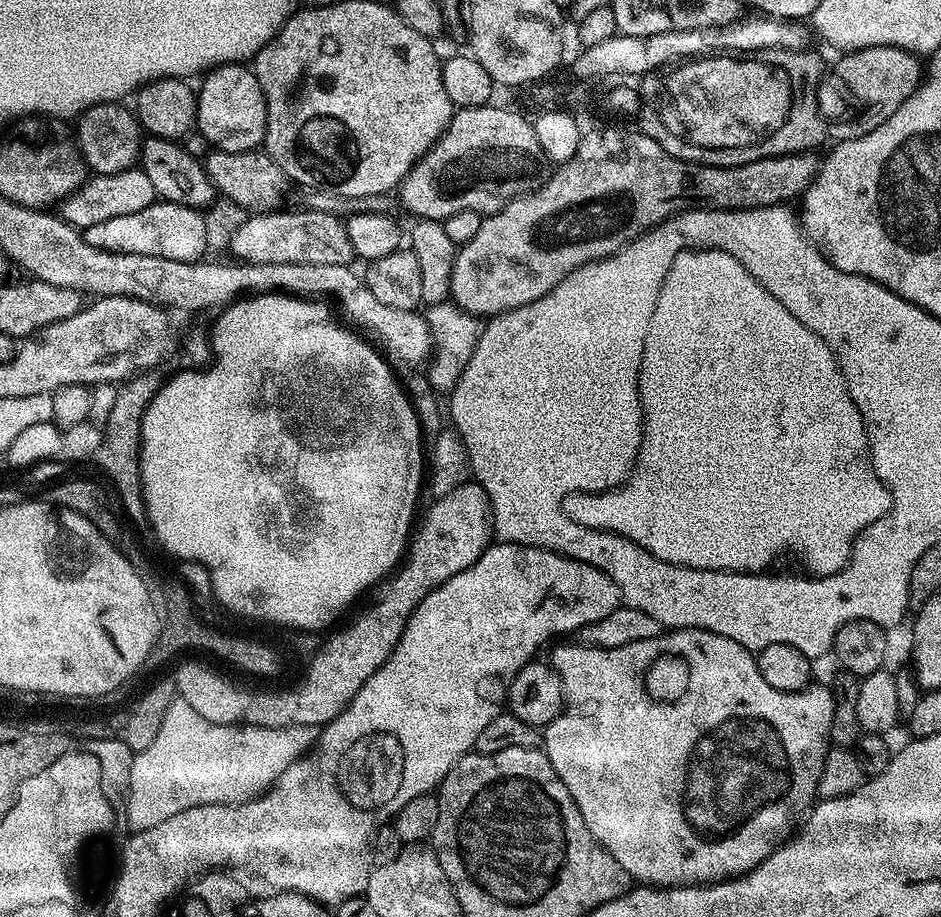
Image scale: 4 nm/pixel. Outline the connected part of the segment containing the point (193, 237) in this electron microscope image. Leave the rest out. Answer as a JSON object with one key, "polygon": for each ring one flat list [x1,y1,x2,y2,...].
{"polygon":[[157,202,146,206,146,210,138,210,138,214,122,214,122,218,98,222,98,226,83,229,82,235,90,246,107,252,154,254,154,258,174,258,174,262,195,264,203,261,208,252,204,219,197,209,184,204]]}

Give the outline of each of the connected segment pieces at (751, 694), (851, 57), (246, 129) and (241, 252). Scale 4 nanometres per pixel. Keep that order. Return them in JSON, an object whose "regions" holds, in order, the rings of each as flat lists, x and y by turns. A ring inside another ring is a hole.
{"regions":[[[705,628,664,630,656,637,617,648,594,648,580,642,559,644,555,645,557,648,552,652,550,663,564,684,563,711,543,729,542,751,550,758,558,778,566,782,566,790,570,790,574,802,582,810,582,818,596,841,628,871,633,881,648,886,679,888,707,886,743,876,746,872,753,872,797,831,800,815,804,811,805,815,813,807,820,792,820,779,830,751,836,702,831,687,823,688,816,682,801,692,774,690,774,686,768,685,766,678,758,674,753,653,738,642,722,638,722,634,714,634]],[[870,46,869,48,858,48,848,50,843,53,844,56,836,64,835,79,846,89,847,95,853,101,856,100,864,107,864,112,857,116,854,114,847,117,846,122,850,126,860,128,864,132,869,132,878,127,898,106,902,106,906,95,904,80,908,86,915,85,922,76,922,64,919,64,917,53,907,52,894,46],[889,100,885,108,880,108]],[[243,63,222,64,211,69,198,84,196,128,221,152,251,152,264,143,266,98,255,71]],[[305,208,305,210,300,211,284,211,257,213,247,217,247,220,231,233,229,249,237,255,235,257,250,264,314,262,316,265,349,265,355,259,356,255,353,246,350,245,348,228,341,217,311,208]]]}

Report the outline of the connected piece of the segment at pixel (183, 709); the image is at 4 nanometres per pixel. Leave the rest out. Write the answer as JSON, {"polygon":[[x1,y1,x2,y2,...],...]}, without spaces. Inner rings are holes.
{"polygon":[[179,698,172,700,170,706,166,710,166,718,162,718,162,727,158,729,158,738,154,738,154,742,150,742,150,746,146,746,146,750,135,753,131,757,132,769,128,772,128,824,132,827,133,833,145,832,150,830,150,826,158,826,158,822,166,822,166,818,174,818,174,814,182,814,182,810,193,808,194,806,202,806,203,804,245,804,248,800,255,800,258,796,263,796,269,791,283,775,284,771,299,760,305,752,309,751,320,739,320,728,315,724,291,724,285,728,259,728,253,724,215,724,206,718,202,718,202,714,198,714,198,710,194,710,194,706,190,706,190,702]]}

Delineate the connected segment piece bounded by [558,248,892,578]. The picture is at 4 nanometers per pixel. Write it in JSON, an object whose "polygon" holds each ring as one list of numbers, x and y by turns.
{"polygon":[[707,248,706,253,696,256,692,266,696,278,692,278,686,298,678,300,678,308,672,308,670,304,668,308,656,308,656,316,652,316,648,352,644,352,644,412,648,412,648,436,644,439,644,456,640,456,640,468,636,468,632,484,628,484,624,492,612,492,612,496,561,495,558,506,566,518,583,528,617,534,642,546,654,554,654,558,680,564,683,568,764,574,775,560,789,556,797,560,812,578,841,572,852,557,856,537,890,510,892,495,874,470,862,414,858,406,854,406,854,398,850,398,844,375,836,365,836,355,822,338,818,338,818,334,814,334,814,330,810,330,810,326,802,326,802,322,798,322,798,318,794,318,774,294,765,290,738,258,726,254,721,248]]}

